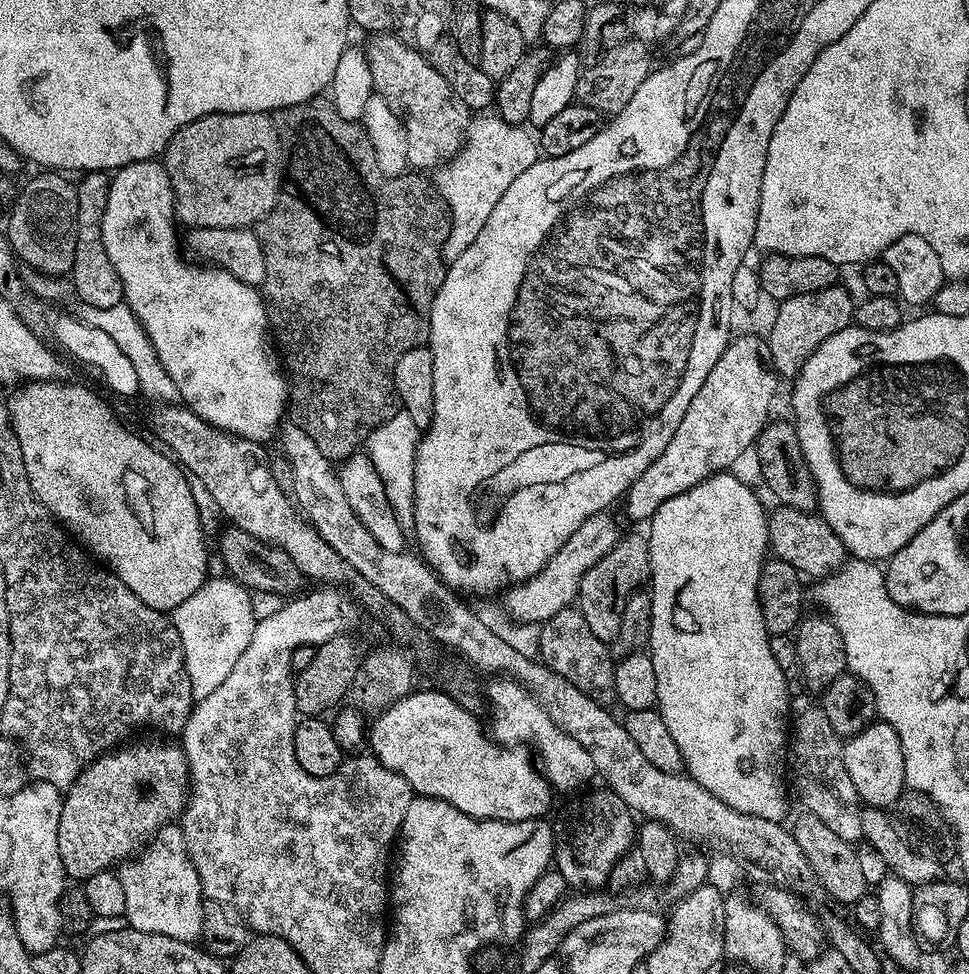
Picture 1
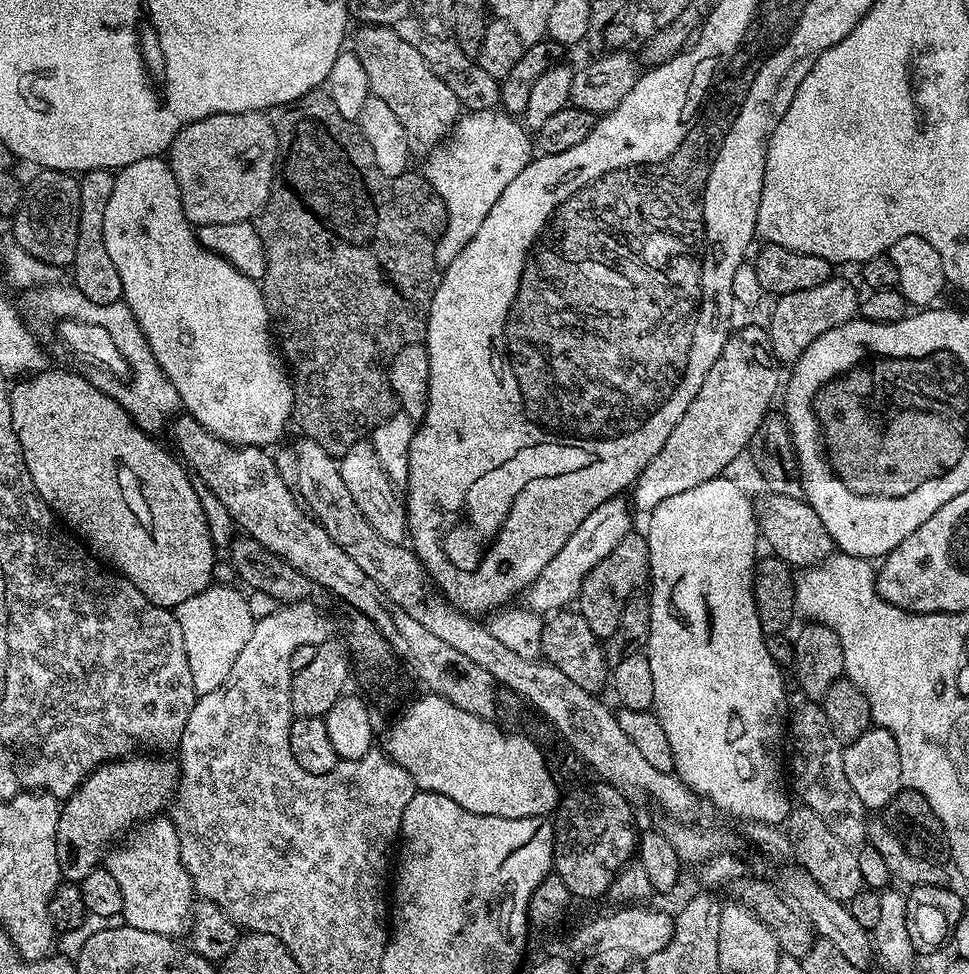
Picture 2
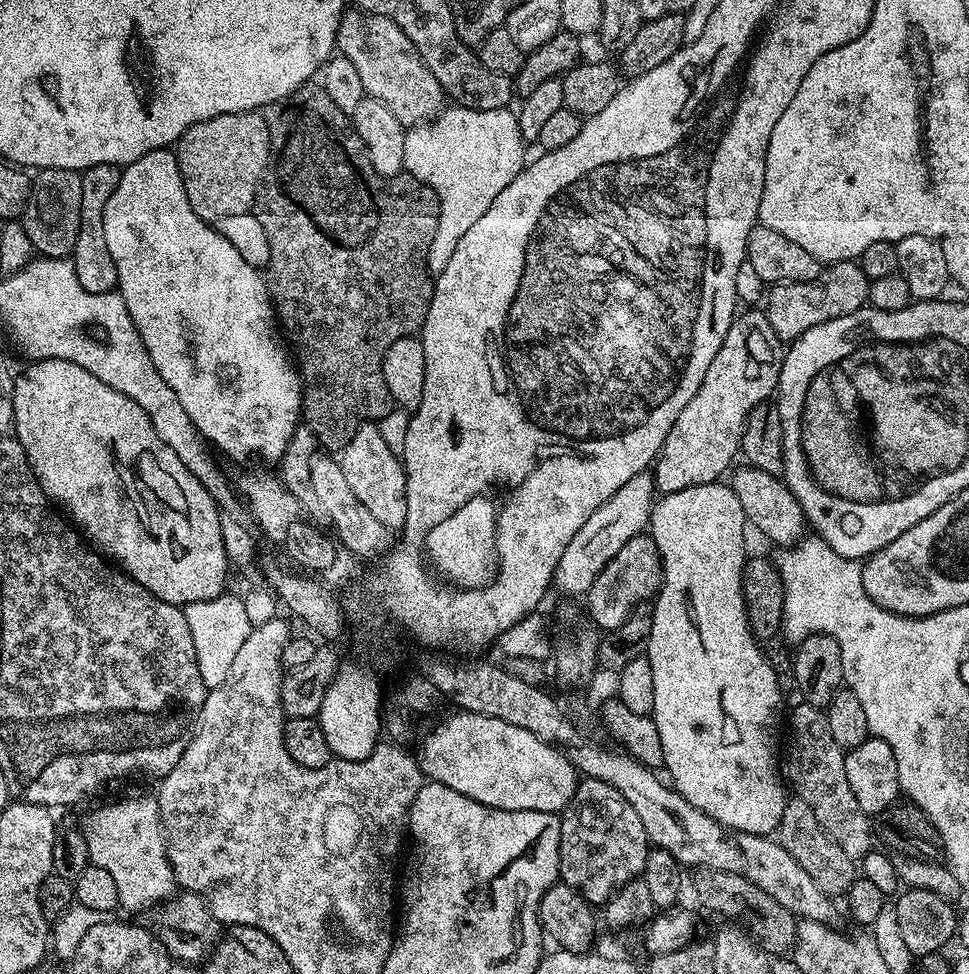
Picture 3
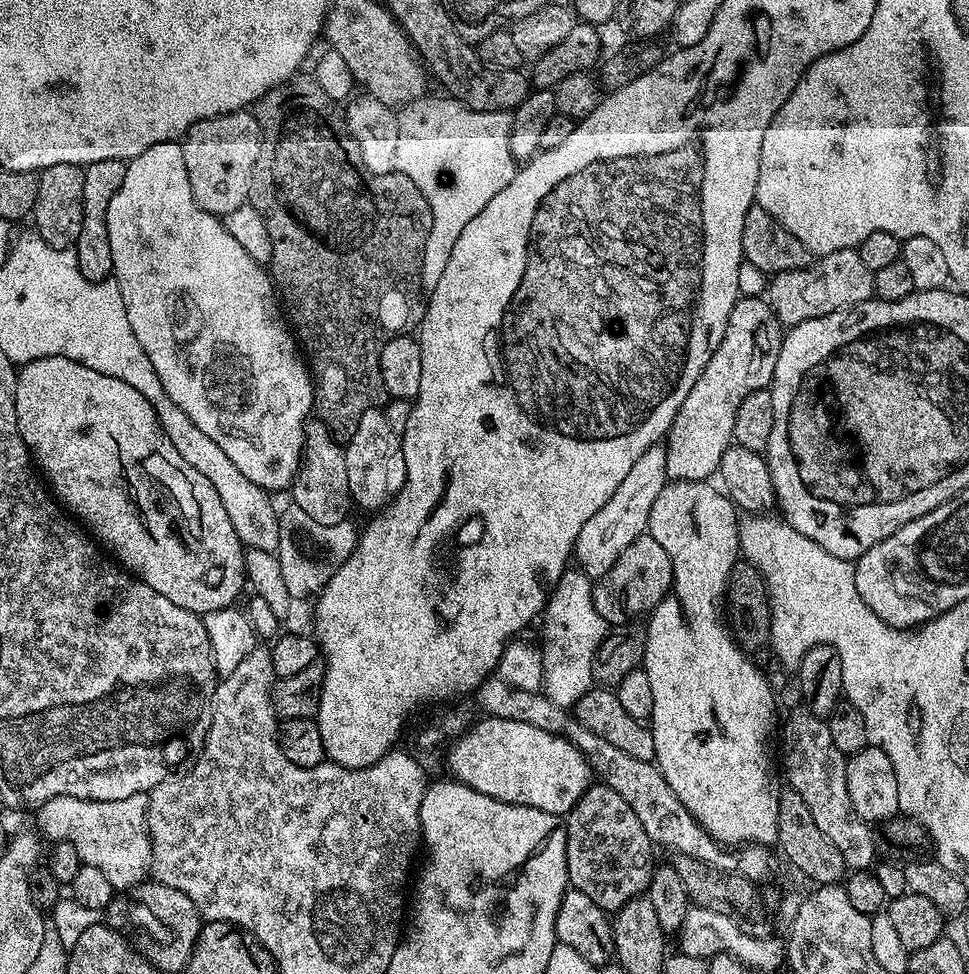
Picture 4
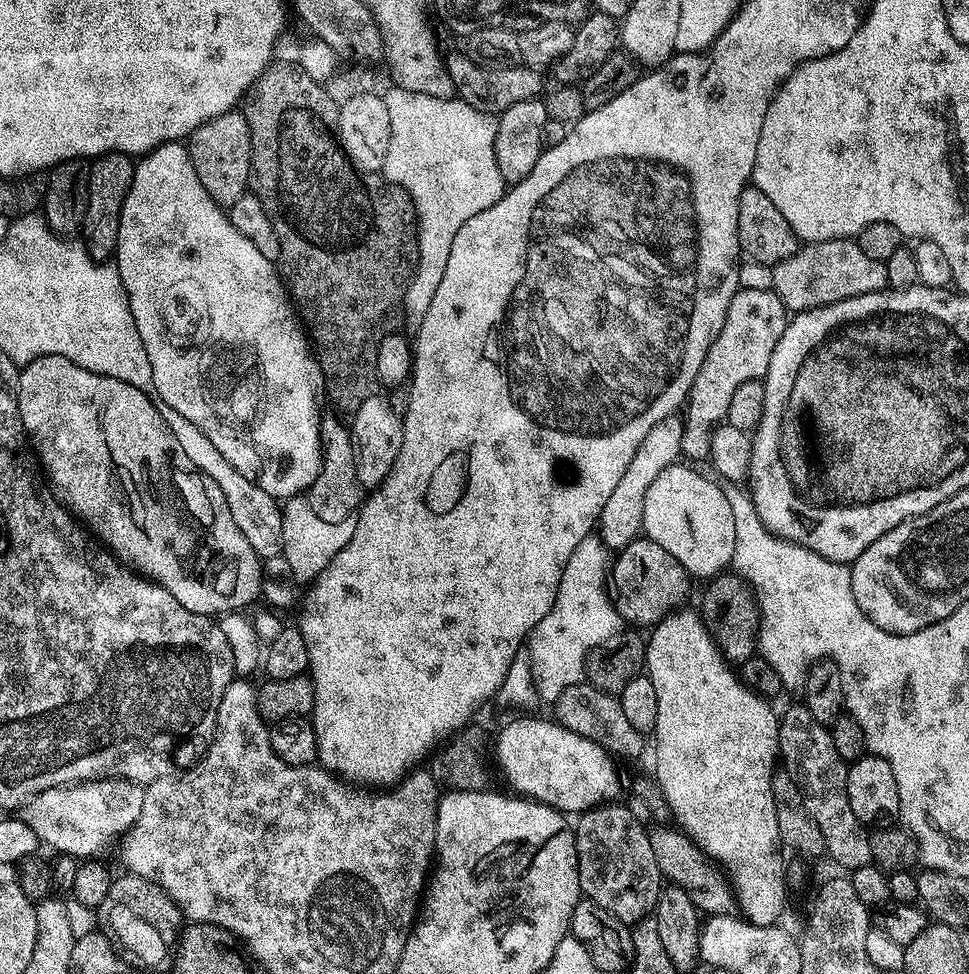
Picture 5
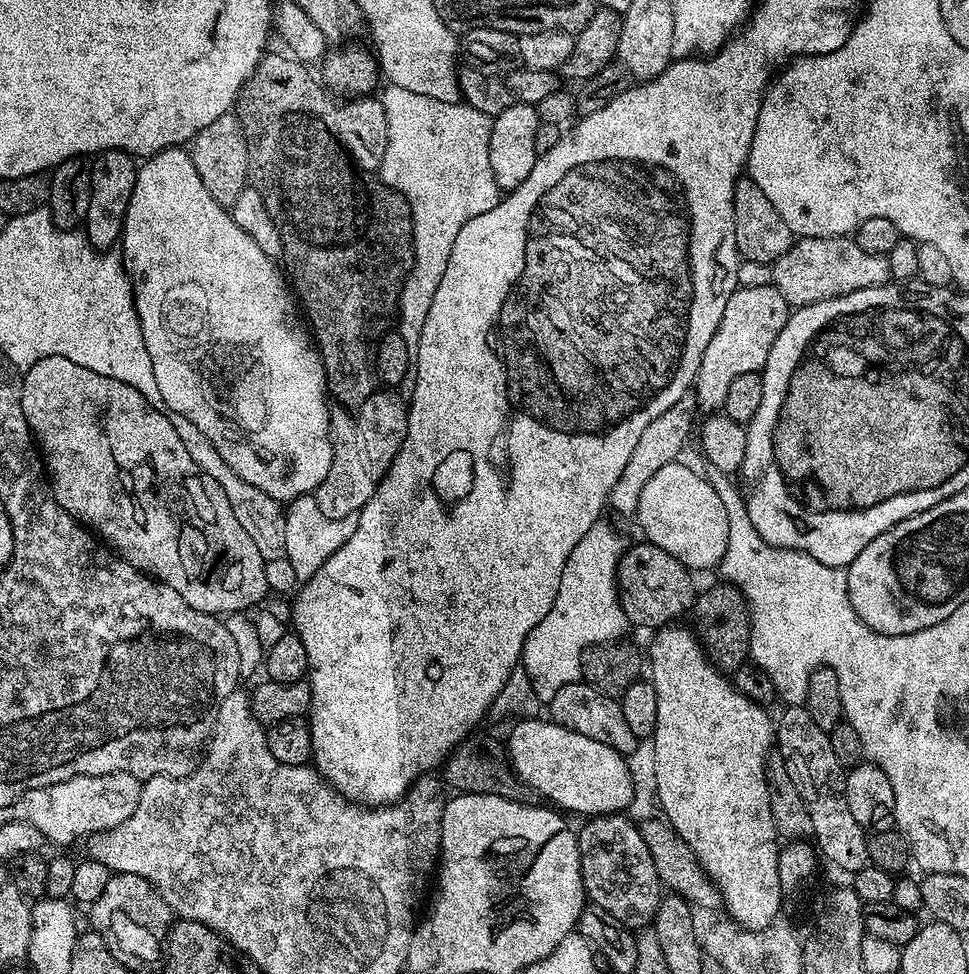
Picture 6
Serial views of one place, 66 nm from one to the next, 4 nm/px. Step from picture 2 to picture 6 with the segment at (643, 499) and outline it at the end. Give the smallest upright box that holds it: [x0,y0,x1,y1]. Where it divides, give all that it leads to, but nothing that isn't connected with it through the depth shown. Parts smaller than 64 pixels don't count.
[694,283,790,414]

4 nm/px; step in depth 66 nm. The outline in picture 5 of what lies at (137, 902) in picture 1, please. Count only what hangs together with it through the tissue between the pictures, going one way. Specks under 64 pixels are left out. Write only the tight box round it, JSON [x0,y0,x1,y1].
[22,780,144,858]

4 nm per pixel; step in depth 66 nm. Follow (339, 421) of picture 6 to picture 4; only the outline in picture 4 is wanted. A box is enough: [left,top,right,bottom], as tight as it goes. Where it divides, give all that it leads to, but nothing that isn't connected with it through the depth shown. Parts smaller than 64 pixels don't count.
[291,418,353,527]

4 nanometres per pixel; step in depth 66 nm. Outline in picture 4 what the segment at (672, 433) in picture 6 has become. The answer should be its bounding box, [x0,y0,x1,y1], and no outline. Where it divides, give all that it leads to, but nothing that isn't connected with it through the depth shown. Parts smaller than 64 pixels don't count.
[574,443,669,578]

